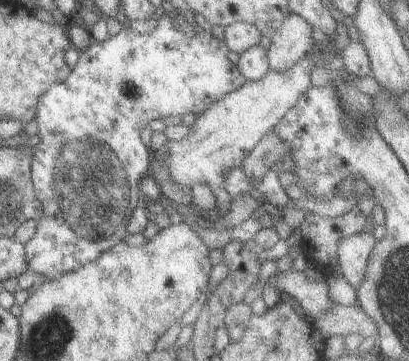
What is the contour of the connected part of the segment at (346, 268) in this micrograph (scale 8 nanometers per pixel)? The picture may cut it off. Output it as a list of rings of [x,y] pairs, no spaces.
[[[370,231],[345,237],[337,247],[337,262],[342,277],[353,288],[357,288],[366,273],[368,258],[377,241]]]

